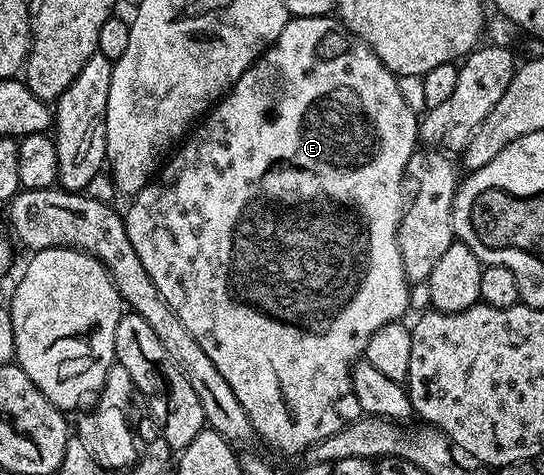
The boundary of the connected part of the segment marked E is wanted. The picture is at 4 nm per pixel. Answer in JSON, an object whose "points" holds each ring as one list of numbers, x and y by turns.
{"points":[[290,17,273,45,192,127,191,133,160,167,156,177,138,194,132,195,130,202,133,203,123,214,127,237,131,239,139,260,143,260,147,276,151,276,155,288,159,288,159,296,167,300,171,312,183,320,187,332,195,336,203,352,207,352,215,368,219,368,223,380,231,384,231,392,235,392,239,404,243,404,243,412,247,412,256,437,285,454,304,455,319,440,335,436,335,432,362,417,359,400,355,400,355,388,351,386,353,364,364,355,371,336,379,332,383,324,406,317,411,283,405,277,397,233,407,205,405,186,409,161,419,146,419,114,407,108,407,100,403,100,403,92,399,92,397,79,398,75,386,68,373,49,359,36,350,34,345,23,336,17]]}

